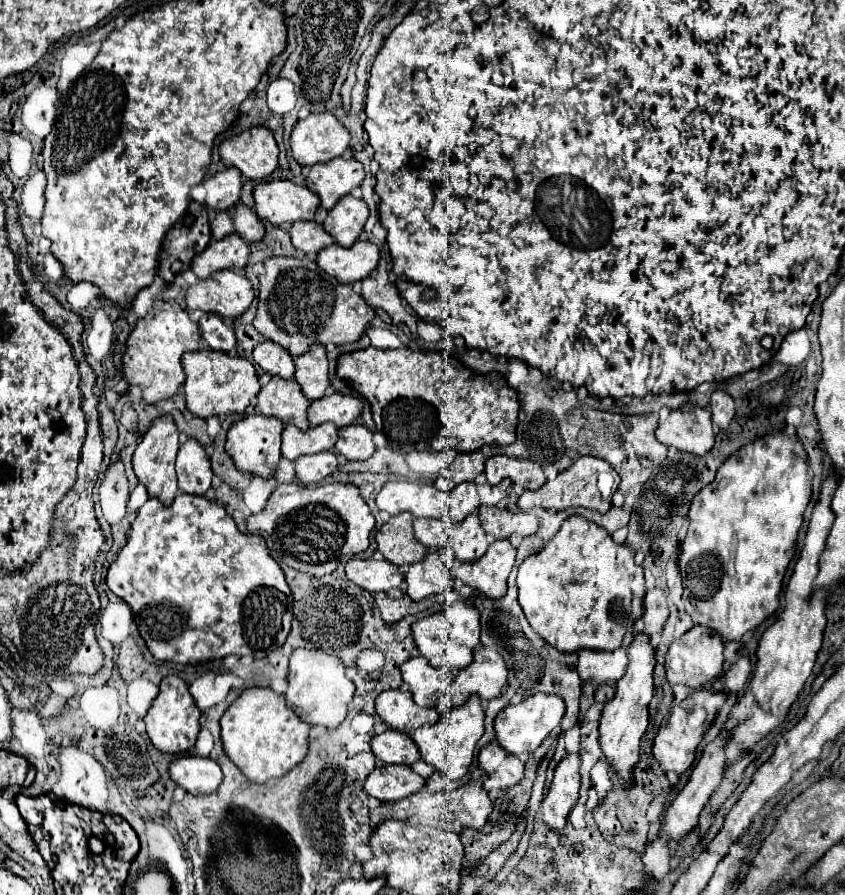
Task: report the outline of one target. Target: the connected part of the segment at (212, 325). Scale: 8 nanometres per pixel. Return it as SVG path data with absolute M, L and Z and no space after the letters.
M204 313L198 321L200 325L200 335L206 341L206 345L212 351L232 351L236 347L236 337L234 337L234 329L230 325L224 323L224 319L220 319L218 315L212 313Z

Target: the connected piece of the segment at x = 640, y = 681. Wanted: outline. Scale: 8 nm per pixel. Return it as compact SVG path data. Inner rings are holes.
M634 637L628 645L628 669L616 683L616 695L604 705L600 719L600 747L608 761L620 771L624 781L632 779L632 769L640 759L640 739L648 727L648 703L652 699L652 671L656 665L654 647L650 637Z

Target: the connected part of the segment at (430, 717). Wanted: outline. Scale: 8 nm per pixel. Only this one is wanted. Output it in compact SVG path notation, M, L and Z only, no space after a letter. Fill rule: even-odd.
M400 689L382 691L376 697L376 713L380 719L398 731L412 735L424 723L436 723L438 715L430 707L420 707L414 703L410 693L402 693Z

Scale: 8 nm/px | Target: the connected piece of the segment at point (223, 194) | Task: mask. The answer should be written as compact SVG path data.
M236 167L224 169L214 177L204 181L206 187L206 205L216 211L226 211L240 201L242 177Z

